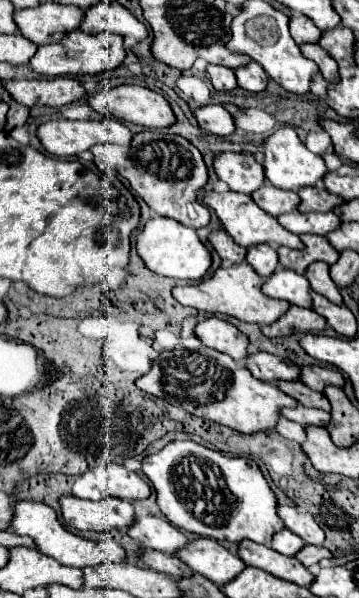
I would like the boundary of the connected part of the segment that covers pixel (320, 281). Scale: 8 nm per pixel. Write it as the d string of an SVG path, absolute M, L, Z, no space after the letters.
M310 264L306 268L306 274L304 274L308 280L310 280L310 286L314 292L322 294L324 298L328 298L330 302L334 304L342 304L342 296L340 296L340 290L338 286L332 282L330 274L328 274L328 264Z

